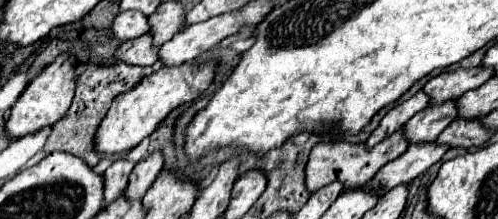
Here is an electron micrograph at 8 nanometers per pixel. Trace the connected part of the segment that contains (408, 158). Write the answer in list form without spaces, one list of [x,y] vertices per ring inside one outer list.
[[[429,142],[425,146],[409,146],[399,158],[387,162],[373,180],[379,180],[381,190],[387,192],[401,182],[411,182],[419,174],[423,174],[429,166],[433,166],[441,156],[449,150],[449,146],[441,146]]]

